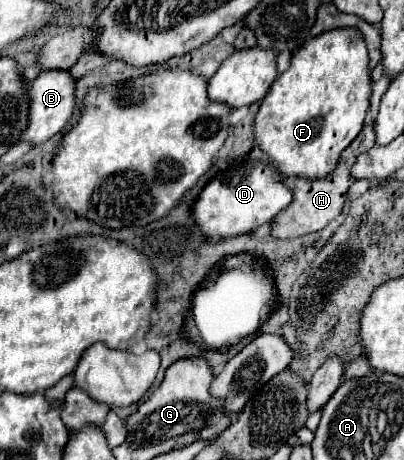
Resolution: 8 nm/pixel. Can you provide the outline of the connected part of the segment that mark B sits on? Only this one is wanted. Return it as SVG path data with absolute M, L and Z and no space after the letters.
M46 70L38 74L38 78L30 84L30 118L26 130L22 130L20 134L22 142L30 142L34 146L42 144L66 126L68 118L76 108L74 84L76 80L66 70Z

